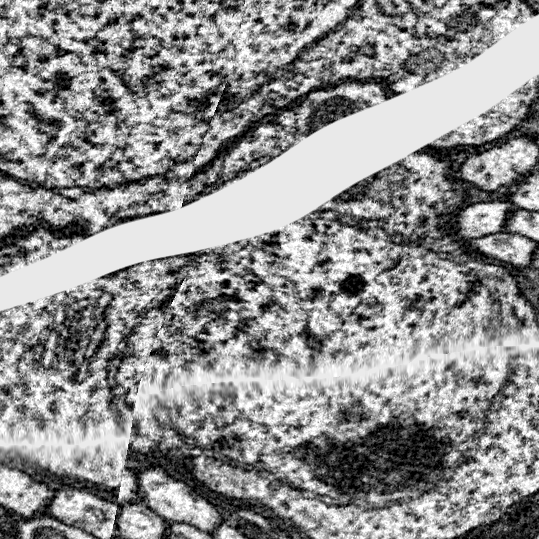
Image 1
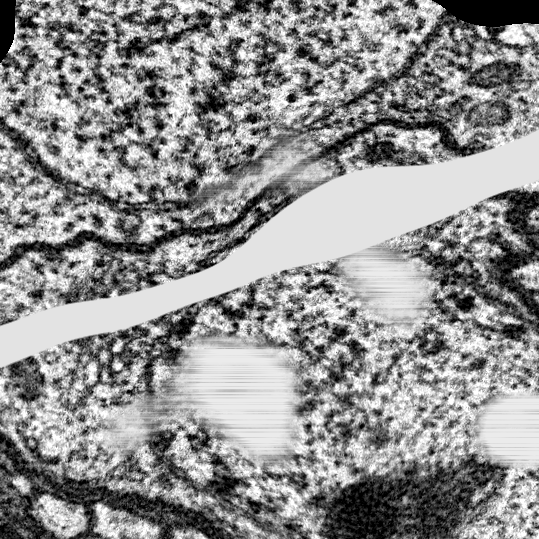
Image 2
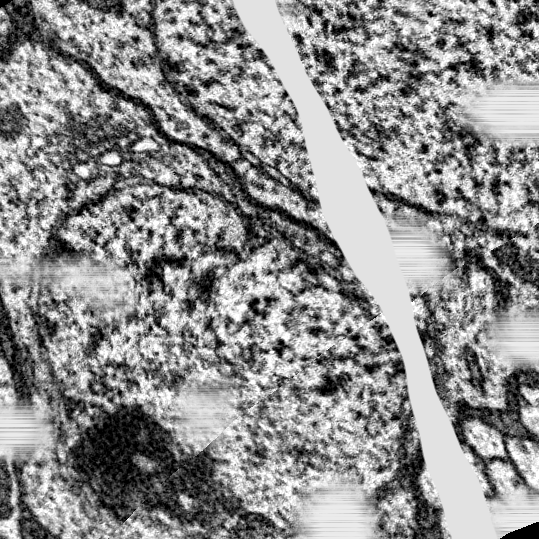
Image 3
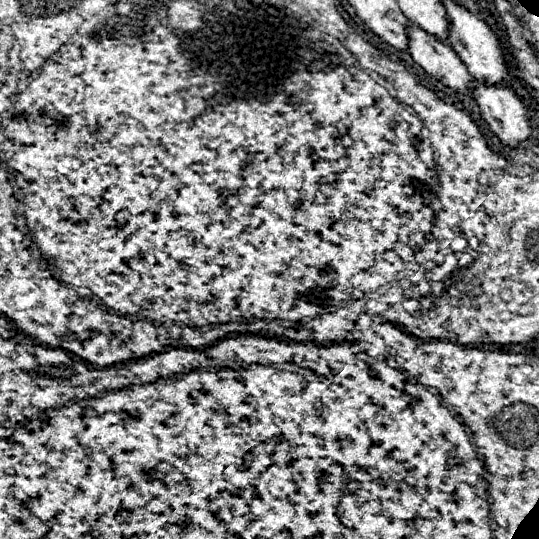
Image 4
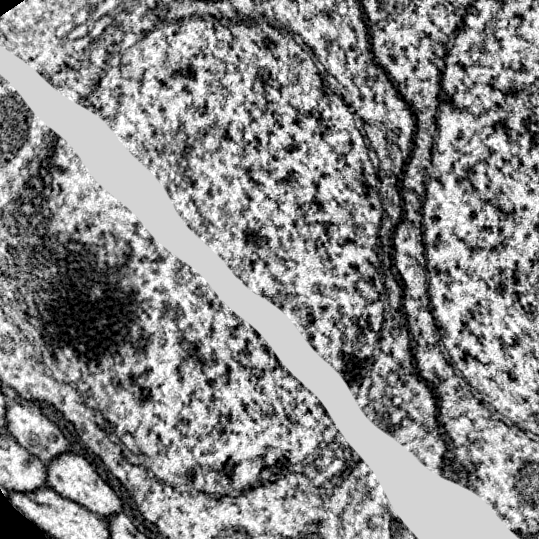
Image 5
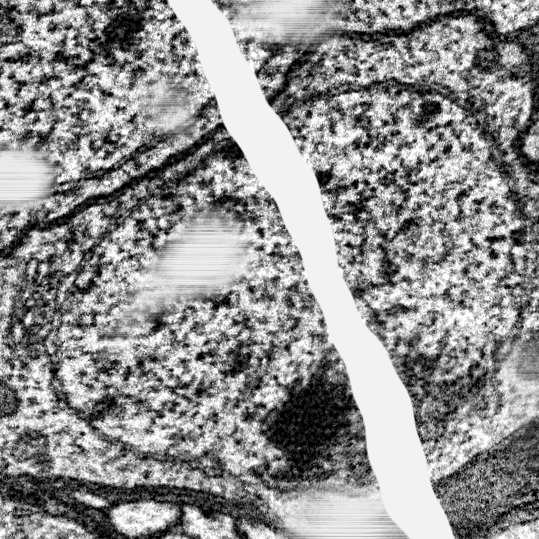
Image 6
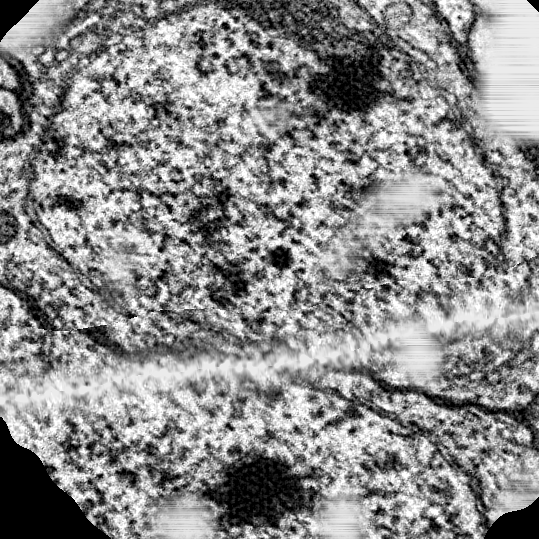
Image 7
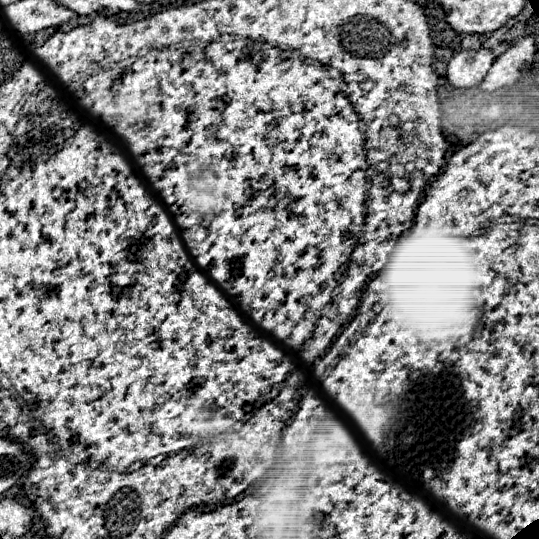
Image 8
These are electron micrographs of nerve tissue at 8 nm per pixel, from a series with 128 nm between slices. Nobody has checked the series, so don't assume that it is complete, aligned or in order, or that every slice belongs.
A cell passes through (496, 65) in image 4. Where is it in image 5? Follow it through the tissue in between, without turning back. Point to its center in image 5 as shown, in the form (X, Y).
(70, 523)

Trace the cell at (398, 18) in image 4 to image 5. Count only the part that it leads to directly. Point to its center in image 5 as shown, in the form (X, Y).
(35, 433)

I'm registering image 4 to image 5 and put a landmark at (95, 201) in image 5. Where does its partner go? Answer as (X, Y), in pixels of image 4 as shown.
(139, 75)

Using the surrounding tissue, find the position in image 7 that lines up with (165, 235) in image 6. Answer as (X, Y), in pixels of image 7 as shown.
(344, 314)

